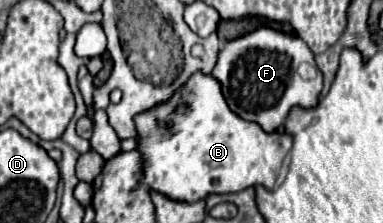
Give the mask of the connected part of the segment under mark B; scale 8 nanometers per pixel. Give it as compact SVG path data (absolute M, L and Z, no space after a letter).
M196 72L180 90L176 90L176 94L168 102L138 114L134 120L138 126L138 142L140 142L138 150L142 154L144 164L144 174L140 182L148 190L156 190L180 202L196 202L206 198L208 194L240 192L256 184L272 190L280 166L284 162L284 156L290 152L294 140L286 132L268 134L258 124L238 118L228 108L218 80L214 80L212 76L204 76L202 72Z

